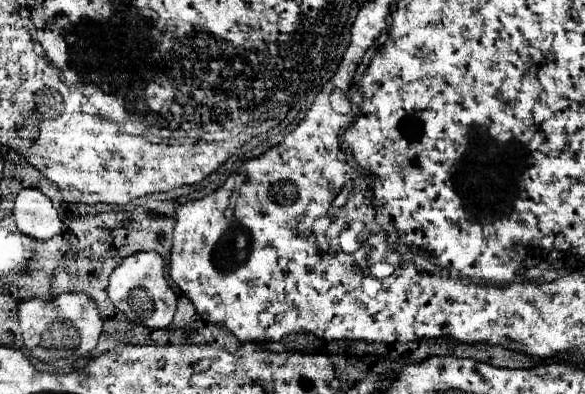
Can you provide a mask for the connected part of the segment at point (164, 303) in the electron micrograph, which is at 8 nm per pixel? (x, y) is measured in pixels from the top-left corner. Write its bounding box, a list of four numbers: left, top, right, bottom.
[109,252,177,328]

